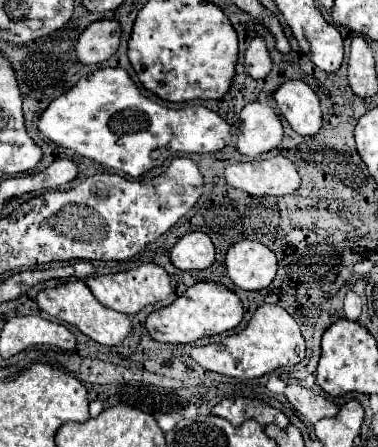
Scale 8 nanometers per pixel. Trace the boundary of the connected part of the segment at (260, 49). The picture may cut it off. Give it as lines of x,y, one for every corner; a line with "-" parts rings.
255,36
245,52
245,70
251,74
251,78
257,78
257,80
265,78
271,70
271,56
261,36

